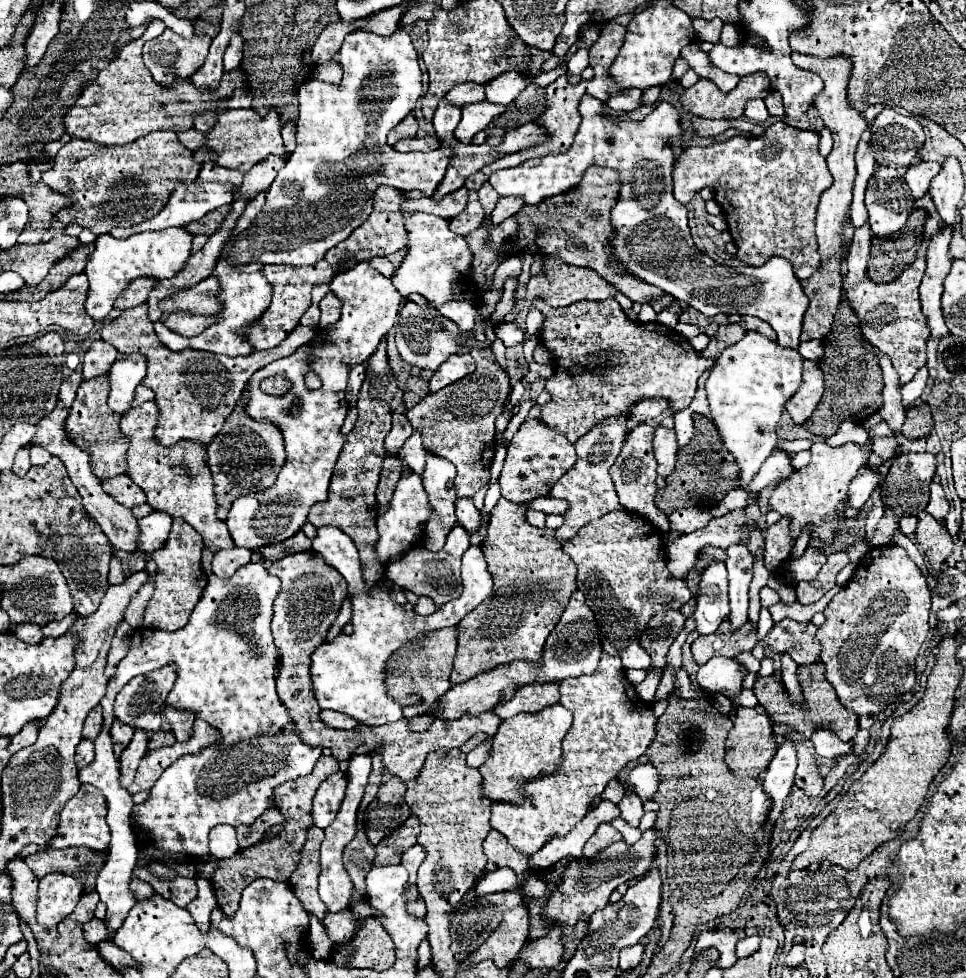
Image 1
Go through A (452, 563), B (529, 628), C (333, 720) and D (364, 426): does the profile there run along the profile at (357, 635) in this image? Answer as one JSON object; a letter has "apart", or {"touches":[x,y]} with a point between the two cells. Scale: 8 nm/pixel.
{"A":{"touches":[460,579]},"B":{"touches":[492,582]},"C":{"touches":[341,712]},"D":{"touches":[357,551]}}

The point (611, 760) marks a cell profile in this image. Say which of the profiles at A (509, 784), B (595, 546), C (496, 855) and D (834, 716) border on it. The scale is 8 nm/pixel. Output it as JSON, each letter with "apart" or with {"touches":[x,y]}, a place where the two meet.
{"A":{"touches":[545,774]},"B":{"touches":[615,655]},"C":{"touches":[510,843]},"D":"apart"}

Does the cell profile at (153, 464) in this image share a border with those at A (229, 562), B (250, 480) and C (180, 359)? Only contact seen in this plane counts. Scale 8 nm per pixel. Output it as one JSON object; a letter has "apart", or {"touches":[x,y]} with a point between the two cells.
{"A":{"touches":[224,548]},"B":{"touches":[213,486]},"C":{"touches":[175,442]}}

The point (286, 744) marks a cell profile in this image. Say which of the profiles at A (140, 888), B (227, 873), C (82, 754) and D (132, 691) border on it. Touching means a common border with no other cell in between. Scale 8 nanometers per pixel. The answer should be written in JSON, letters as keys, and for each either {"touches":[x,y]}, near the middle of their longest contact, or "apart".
{"A":{"touches":[131,890]},"B":{"touches":[293,779]},"C":{"touches":[93,758]},"D":{"touches":[144,673]}}

